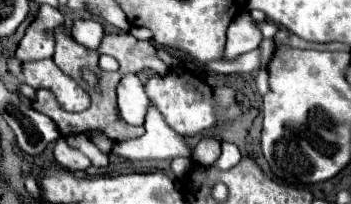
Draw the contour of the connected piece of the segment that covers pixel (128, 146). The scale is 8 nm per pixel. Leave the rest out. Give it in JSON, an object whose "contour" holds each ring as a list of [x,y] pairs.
{"contour":[[[152,103],[148,107],[144,128],[143,136],[114,143],[112,153],[128,160],[152,158],[172,161],[176,157],[192,157],[192,147],[188,145],[186,137],[174,133],[174,129],[166,125],[162,113],[158,113]]]}

